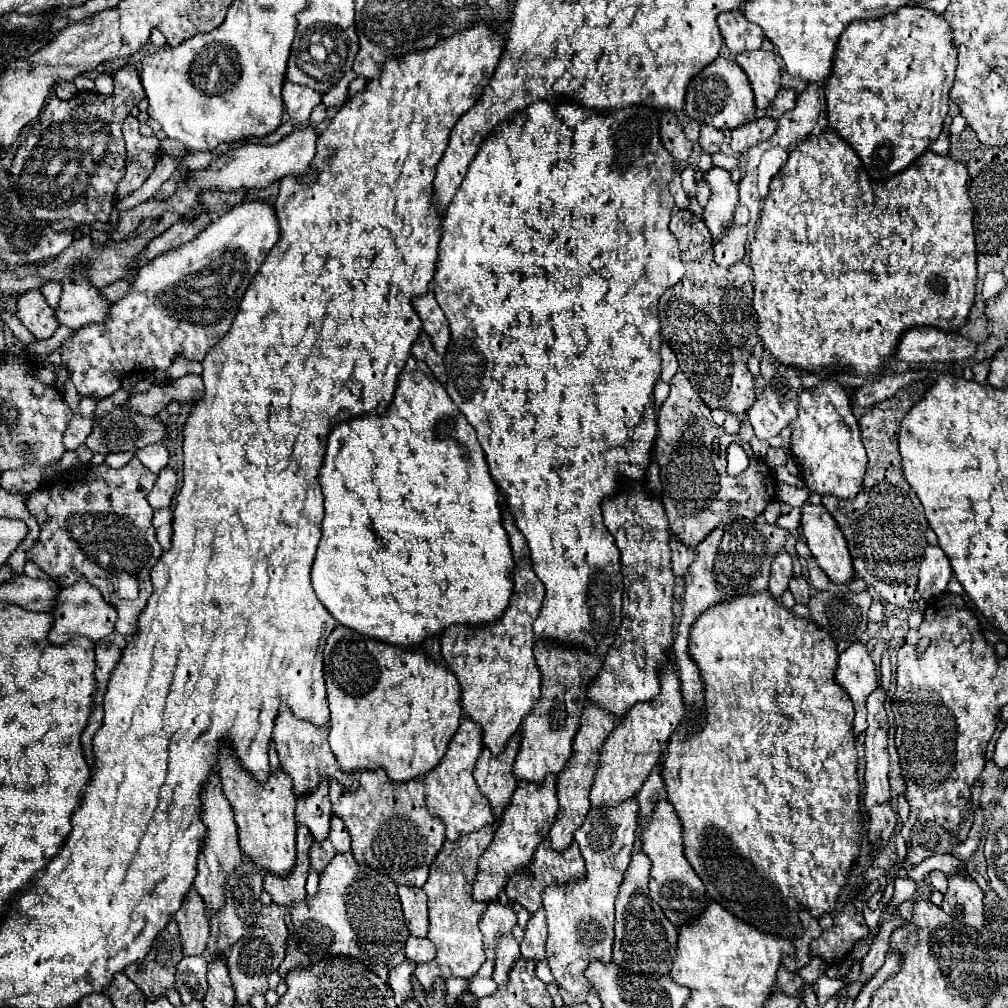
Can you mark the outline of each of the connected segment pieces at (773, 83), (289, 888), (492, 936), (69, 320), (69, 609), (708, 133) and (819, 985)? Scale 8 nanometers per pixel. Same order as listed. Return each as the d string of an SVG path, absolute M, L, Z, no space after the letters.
M763 49L737 55L737 65L749 77L749 83L755 95L755 107L759 111L767 109L775 99L777 91L781 89L781 83L779 83L781 67L775 61L775 57L777 55L773 51L763 51Z
M305 825L297 827L297 863L289 871L289 875L273 875L271 871L265 873L265 891L273 897L277 905L289 907L295 901L303 901L305 881L309 871L309 847L313 843L313 835Z
M499 899L491 901L489 907L483 911L481 915L481 921L479 921L479 927L481 927L481 933L483 933L483 941L487 947L495 949L495 941L499 935L503 933L511 933L513 927L517 923L517 915L513 911L513 907L509 905L501 905Z
M63 283L61 299L53 313L59 325L77 329L89 323L101 323L109 307L111 305L105 303L105 299L101 299L99 291L93 291L93 287L85 287L85 283Z
M75 583L71 587L59 589L55 597L55 609L53 609L53 625L49 629L49 643L51 645L63 645L73 637L87 637L91 641L101 641L103 637L109 637L115 631L115 619L117 611L105 603L103 595L93 587L91 583Z
M703 125L703 127L701 127L699 145L701 145L701 149L703 149L705 153L711 155L711 153L719 151L723 139L725 139L725 135L723 135L721 129L715 129L715 127L709 127L709 125Z
M826 974L821 975L813 987L819 1004L823 1006L830 997L835 995L835 993L841 989L846 981L846 976L841 977L839 981L835 980L834 982L831 982L831 978Z

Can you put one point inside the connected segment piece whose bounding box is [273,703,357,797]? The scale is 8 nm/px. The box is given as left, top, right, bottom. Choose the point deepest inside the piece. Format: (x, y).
(304, 752)

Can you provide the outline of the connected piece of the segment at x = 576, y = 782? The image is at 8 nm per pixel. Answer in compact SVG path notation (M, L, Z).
M587 705L583 709L581 715L581 727L575 735L573 741L573 755L569 757L567 765L557 773L557 799L559 799L559 811L557 811L557 819L549 831L551 837L551 845L557 851L565 851L565 847L569 847L569 843L573 841L573 831L583 823L583 819L587 817L587 811L591 807L589 803L589 791L593 785L593 777L599 765L599 747L601 743L607 739L607 735L611 733L611 729L615 727L615 715L595 707L595 705Z

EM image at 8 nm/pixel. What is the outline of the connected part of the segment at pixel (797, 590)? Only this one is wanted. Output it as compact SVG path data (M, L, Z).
M793 575L789 579L789 591L793 593L797 603L809 603L809 583L803 575L797 575L797 577Z

